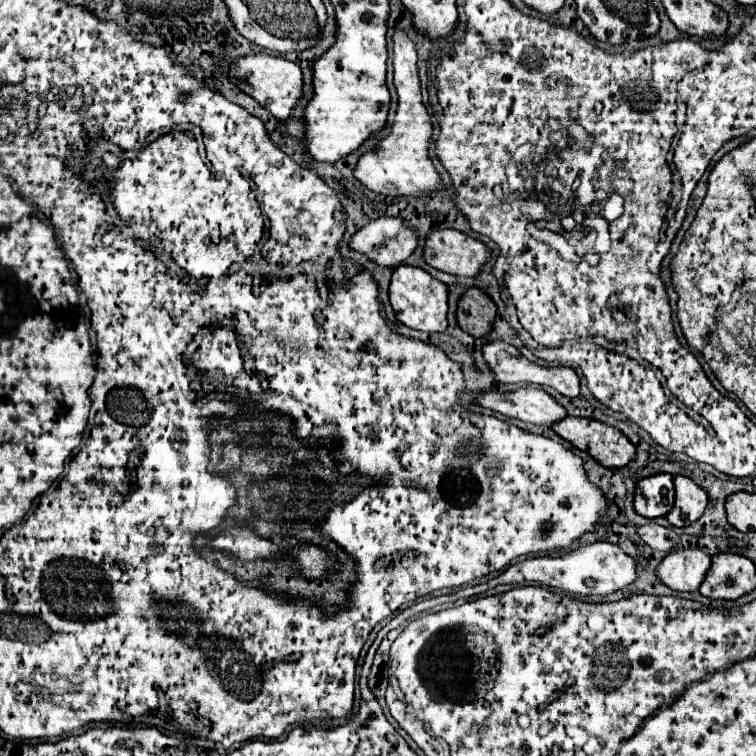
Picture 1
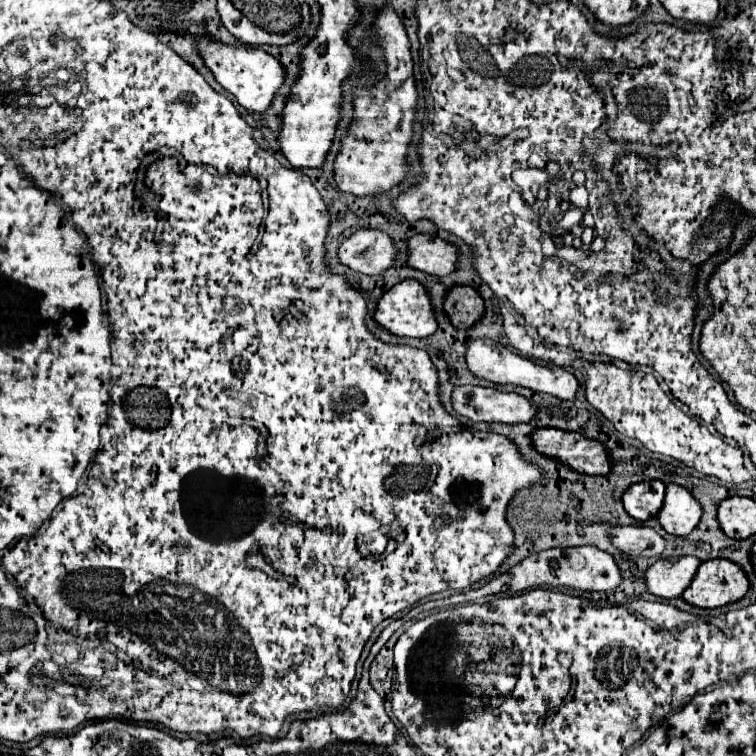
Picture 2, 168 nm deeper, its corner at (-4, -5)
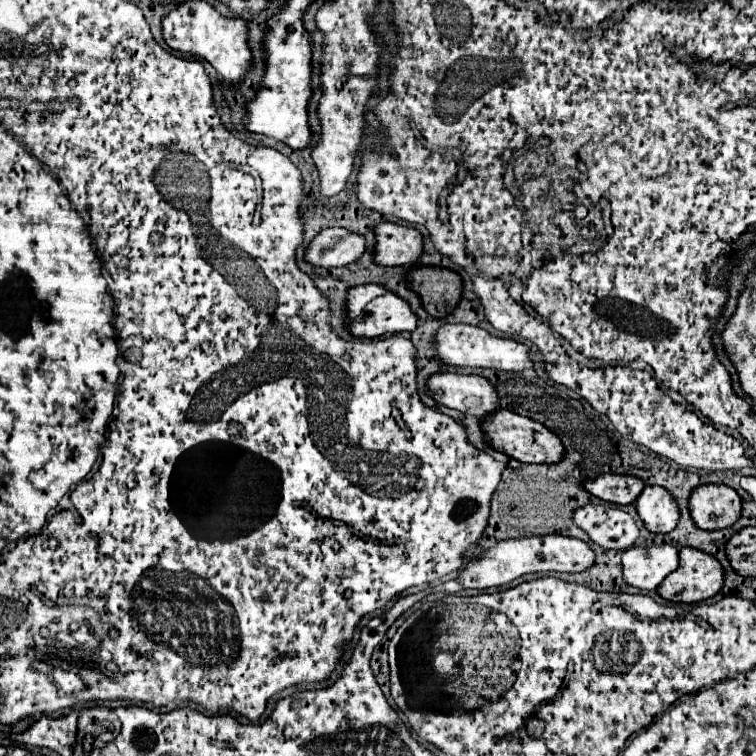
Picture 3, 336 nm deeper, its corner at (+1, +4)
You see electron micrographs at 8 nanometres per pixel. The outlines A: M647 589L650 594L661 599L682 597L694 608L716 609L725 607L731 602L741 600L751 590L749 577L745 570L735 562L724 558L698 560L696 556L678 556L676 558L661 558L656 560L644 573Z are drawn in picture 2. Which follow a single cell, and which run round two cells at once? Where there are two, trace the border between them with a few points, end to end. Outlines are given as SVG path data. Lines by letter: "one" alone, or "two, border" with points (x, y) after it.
A: two, border (702, 561), (692, 580), (682, 591), (682, 596)

